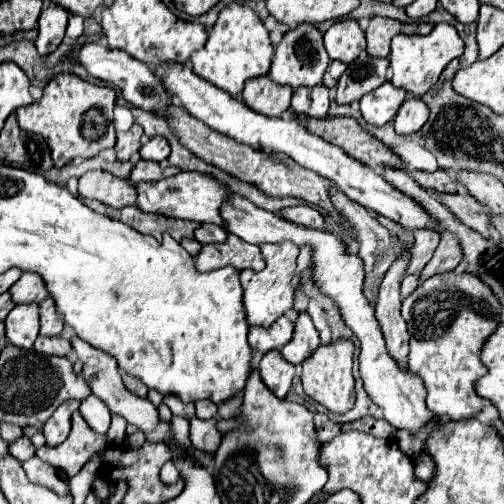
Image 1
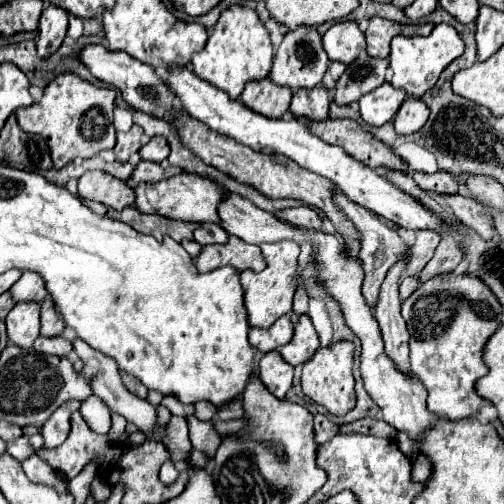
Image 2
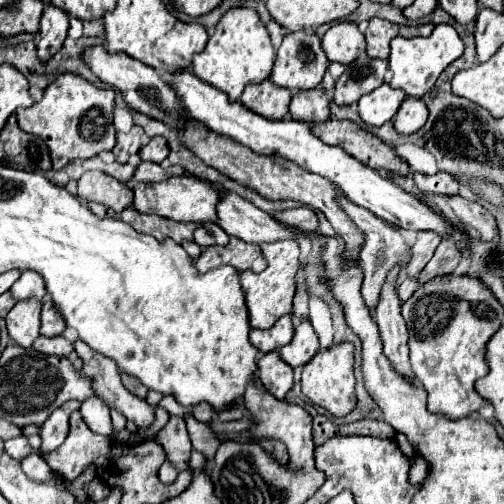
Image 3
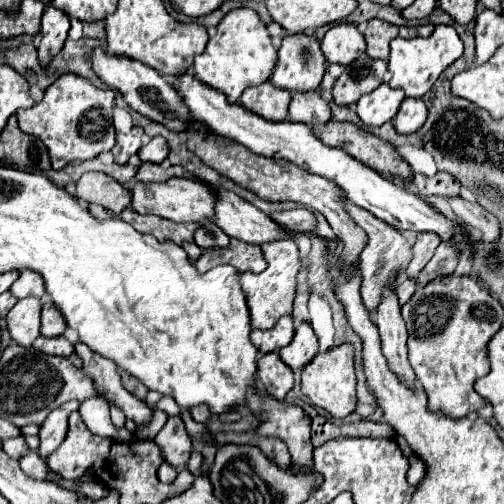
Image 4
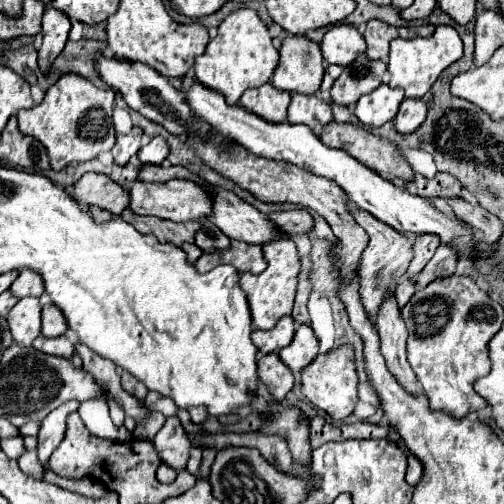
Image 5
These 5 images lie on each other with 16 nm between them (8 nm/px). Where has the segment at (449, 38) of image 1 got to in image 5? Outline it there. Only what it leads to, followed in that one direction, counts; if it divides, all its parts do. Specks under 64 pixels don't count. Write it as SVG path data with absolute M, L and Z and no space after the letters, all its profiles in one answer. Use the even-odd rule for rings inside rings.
M438 26L436 32L428 38L396 38L390 44L390 60L388 60L388 72L390 72L390 88L402 88L406 92L406 98L422 98L440 72L462 58L462 40L458 32L452 26Z

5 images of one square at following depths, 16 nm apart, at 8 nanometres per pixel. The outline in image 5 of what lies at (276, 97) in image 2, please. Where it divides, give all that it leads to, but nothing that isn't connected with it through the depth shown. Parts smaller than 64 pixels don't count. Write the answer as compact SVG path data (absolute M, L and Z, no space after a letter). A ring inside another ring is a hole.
M264 84L264 88L250 88L240 98L240 106L248 112L272 122L280 124L286 120L286 110L290 104L288 92L276 92L272 84Z

